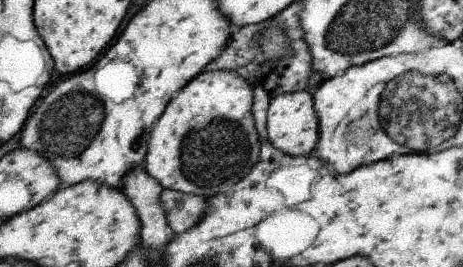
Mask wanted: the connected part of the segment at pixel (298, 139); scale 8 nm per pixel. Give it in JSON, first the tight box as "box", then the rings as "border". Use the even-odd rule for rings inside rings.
{"box":[267,92,319,160],"border":[[[287,92],[269,98],[267,108],[267,138],[273,148],[285,152],[291,156],[291,160],[299,160],[303,156],[309,156],[319,140],[319,120],[313,110],[313,92]]]}

